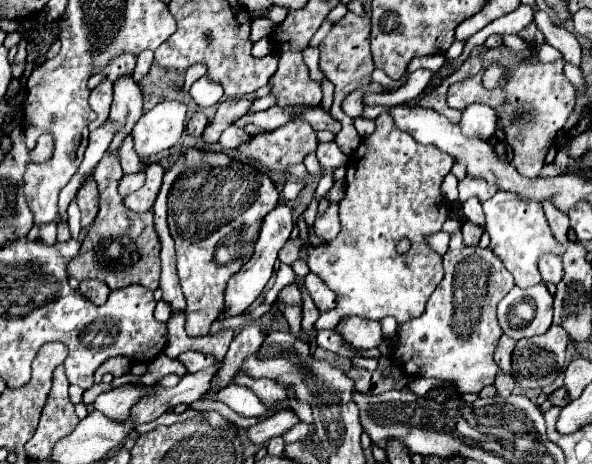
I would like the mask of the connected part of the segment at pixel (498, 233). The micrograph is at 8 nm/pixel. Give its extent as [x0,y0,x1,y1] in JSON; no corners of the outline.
[483,192,565,288]

